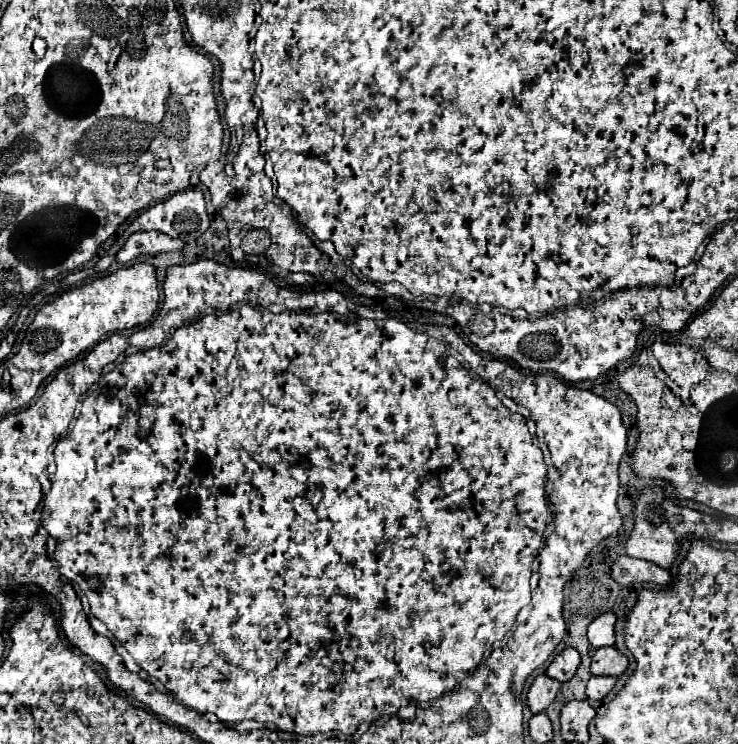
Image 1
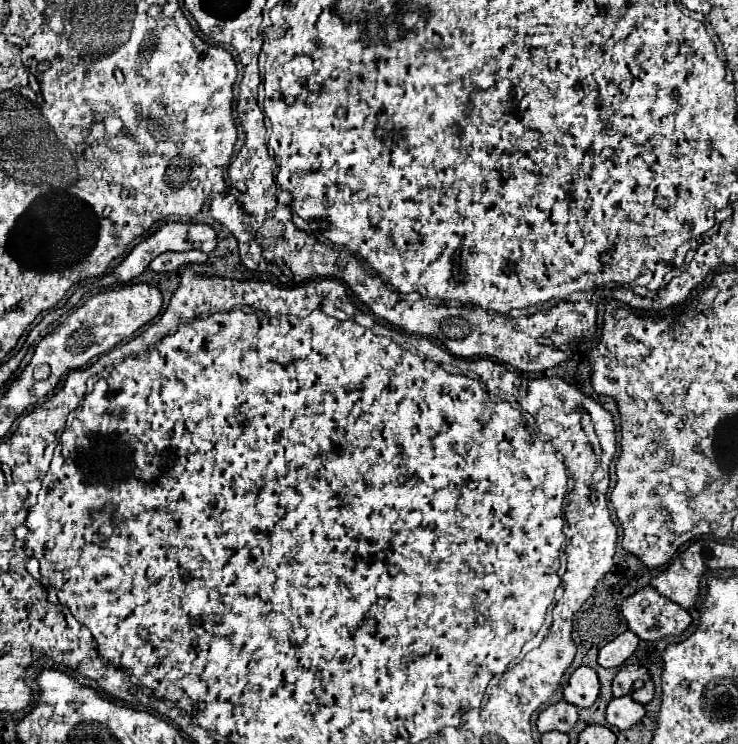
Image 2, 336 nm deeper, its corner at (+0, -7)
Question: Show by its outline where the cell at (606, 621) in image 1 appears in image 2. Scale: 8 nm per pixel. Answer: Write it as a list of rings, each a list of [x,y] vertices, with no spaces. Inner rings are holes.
[[[625,631],[617,635],[613,641],[609,641],[605,647],[599,649],[599,665],[601,667],[619,667],[627,657],[633,655],[637,649],[639,637],[633,631]]]

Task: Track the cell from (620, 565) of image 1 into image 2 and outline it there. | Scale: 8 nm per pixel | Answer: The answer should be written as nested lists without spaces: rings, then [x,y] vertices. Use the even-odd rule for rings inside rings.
[[[651,585],[637,589],[629,595],[621,613],[627,619],[627,625],[639,639],[655,641],[665,635],[679,635],[691,625],[691,615],[681,605],[659,595]]]

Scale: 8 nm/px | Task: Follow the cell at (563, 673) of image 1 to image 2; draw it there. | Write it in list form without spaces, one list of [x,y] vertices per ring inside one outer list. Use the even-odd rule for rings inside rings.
[[[581,665],[569,677],[563,689],[563,699],[577,707],[591,707],[599,695],[599,687],[601,685],[599,685],[595,669]]]

